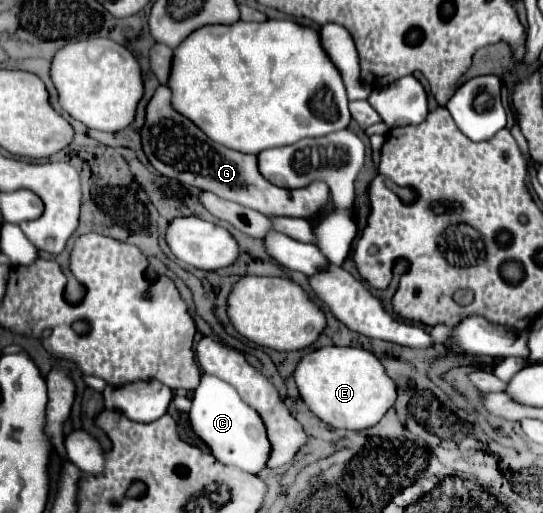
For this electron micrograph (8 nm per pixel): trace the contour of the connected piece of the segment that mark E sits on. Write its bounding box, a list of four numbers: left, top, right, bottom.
[293,346,397,428]

